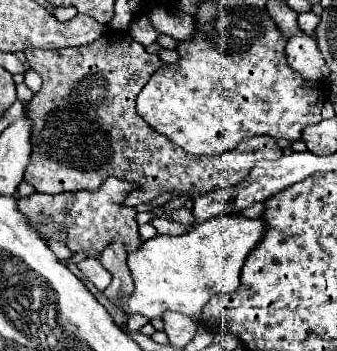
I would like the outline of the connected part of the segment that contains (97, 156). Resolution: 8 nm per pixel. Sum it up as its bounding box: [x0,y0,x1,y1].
[25,31,283,207]

